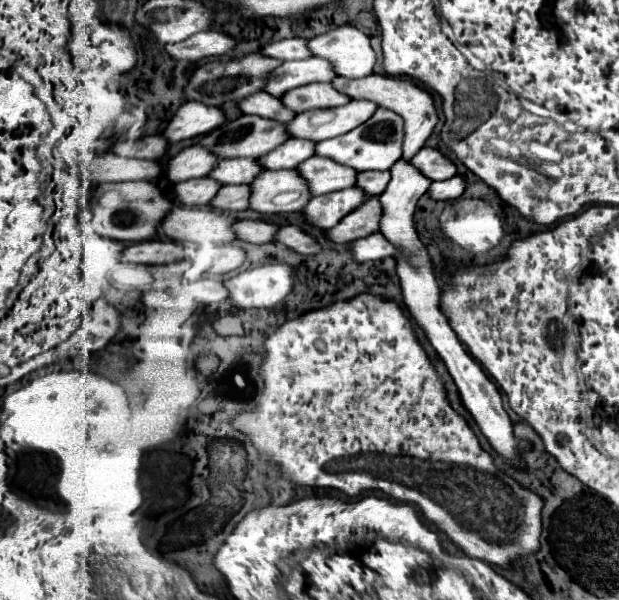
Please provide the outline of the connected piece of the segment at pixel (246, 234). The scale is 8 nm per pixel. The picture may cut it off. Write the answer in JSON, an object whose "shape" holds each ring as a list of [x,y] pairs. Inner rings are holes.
{"shape":[[[238,220],[232,226],[236,240],[248,242],[248,244],[266,244],[272,240],[274,232],[278,232],[276,224],[264,222],[264,220]]]}

